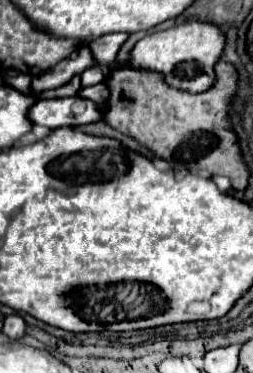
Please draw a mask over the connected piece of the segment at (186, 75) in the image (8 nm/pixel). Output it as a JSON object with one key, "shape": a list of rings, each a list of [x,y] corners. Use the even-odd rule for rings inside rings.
{"shape":[[[187,21],[181,25],[175,25],[165,31],[151,33],[143,37],[133,53],[131,53],[131,67],[161,71],[165,75],[165,81],[173,87],[199,93],[207,91],[215,85],[215,65],[221,61],[225,51],[225,33],[215,23],[201,23],[201,21]]]}

